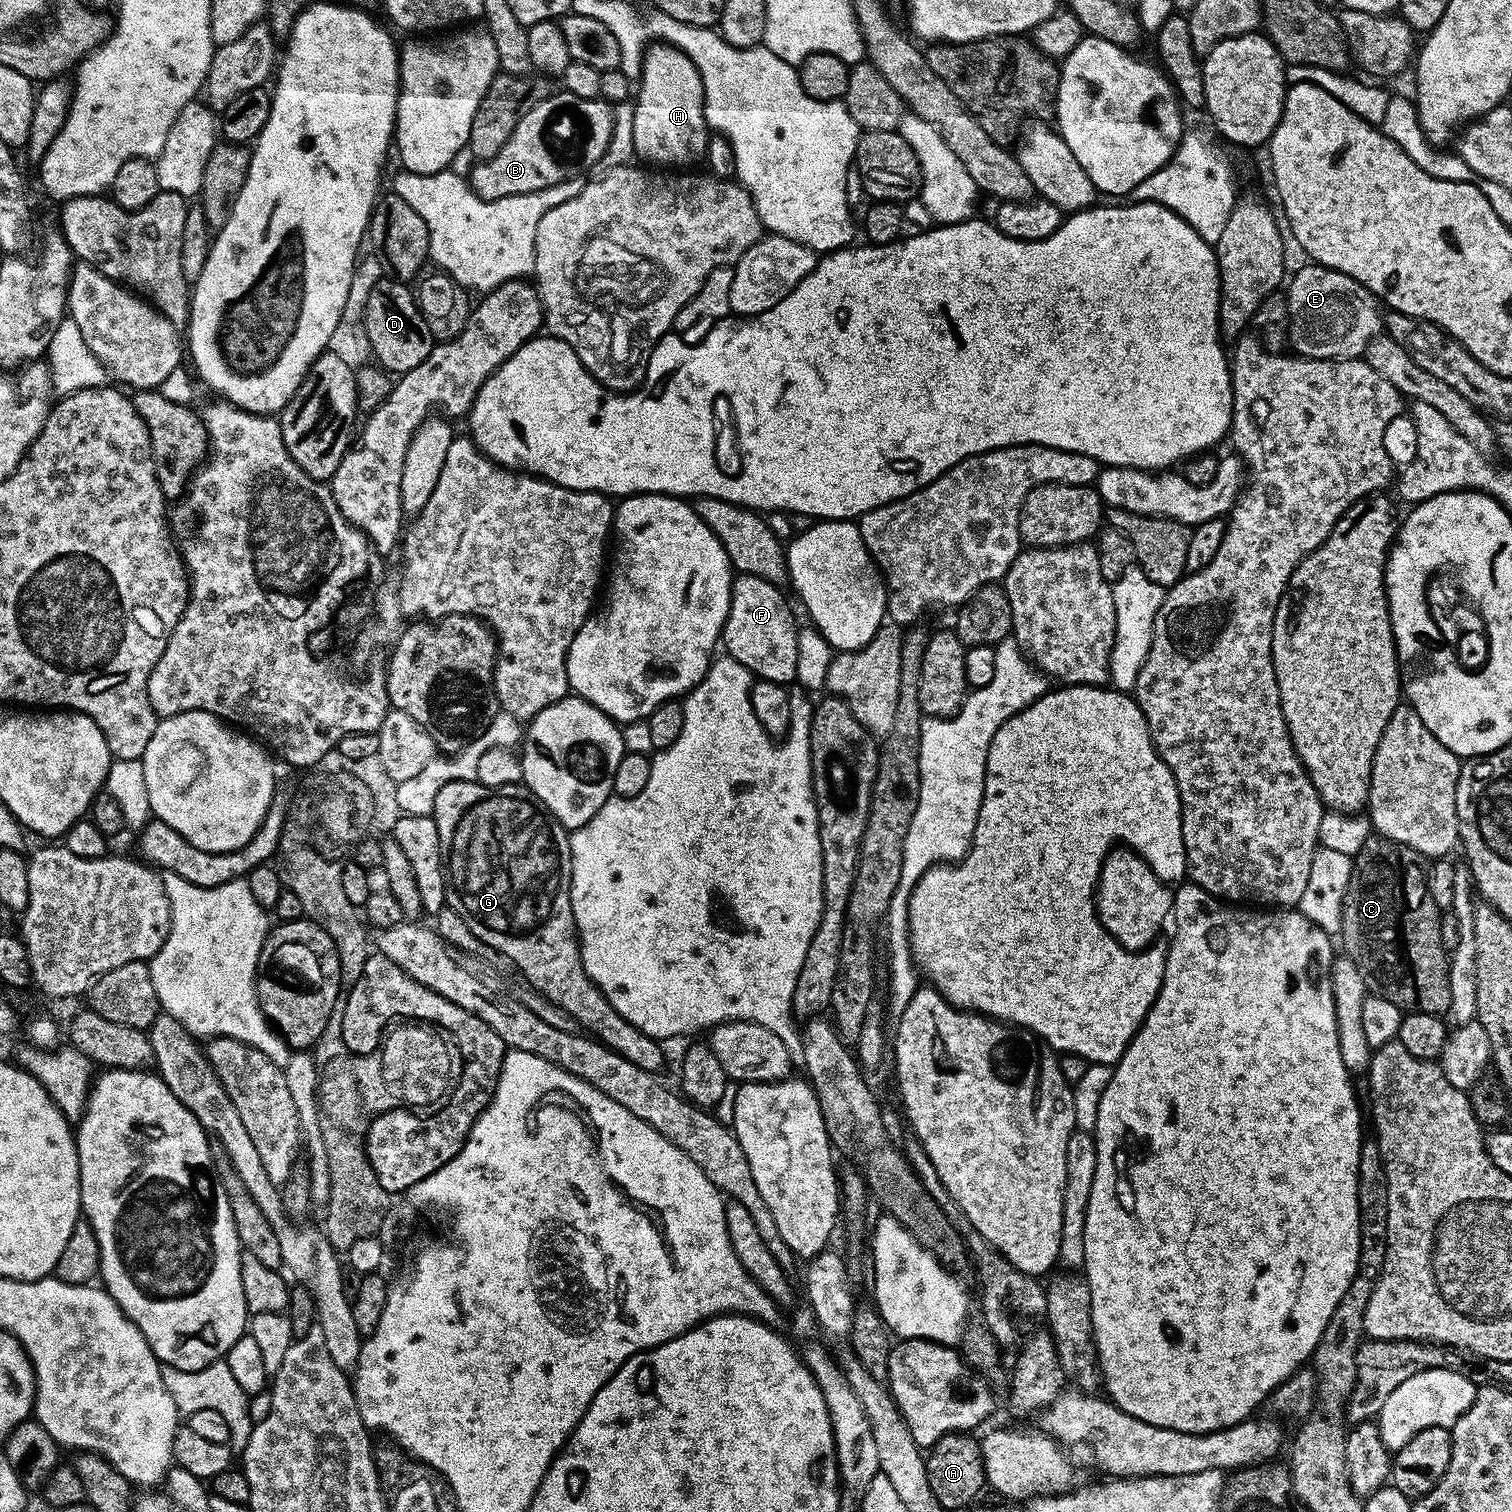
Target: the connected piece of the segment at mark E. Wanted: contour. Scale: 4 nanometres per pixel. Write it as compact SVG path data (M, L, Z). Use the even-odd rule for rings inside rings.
M1308 262L1305 268L1298 269L1293 276L1291 273L1286 284L1286 295L1288 297L1287 343L1292 344L1291 351L1295 355L1309 360L1355 360L1363 357L1366 346L1375 336L1381 335L1381 301L1373 296L1369 288L1338 270L1325 268L1323 264Z

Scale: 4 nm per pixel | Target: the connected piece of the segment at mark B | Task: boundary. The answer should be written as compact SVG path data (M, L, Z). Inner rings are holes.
M566 90L561 96L552 96L549 100L537 99L524 117L514 126L514 134L494 154L494 158L473 163L470 187L483 200L497 200L530 194L538 190L546 190L555 184L563 184L566 173L560 169L560 160L556 157L556 119L560 112L569 112L572 116L581 116L588 120L588 129L584 132L584 160L588 164L599 165L606 154L606 146L610 146L612 137L613 105L602 99L583 100Z

